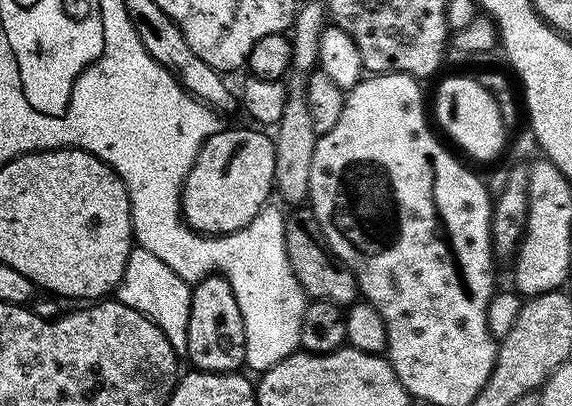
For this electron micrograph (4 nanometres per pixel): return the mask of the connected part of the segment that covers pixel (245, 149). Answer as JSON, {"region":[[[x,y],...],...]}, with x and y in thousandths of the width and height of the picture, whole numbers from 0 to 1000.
{"region":[[[388,313],[371,337],[362,337],[357,357],[343,377],[339,401],[322,443],[322,461],[315,470],[315,522],[322,530],[322,547],[341,564],[344,574],[358,579],[383,579],[407,574],[430,549],[444,539],[470,502],[469,483],[479,475],[483,443],[479,441],[479,382],[483,352],[469,337],[460,315],[399,318]]]}

